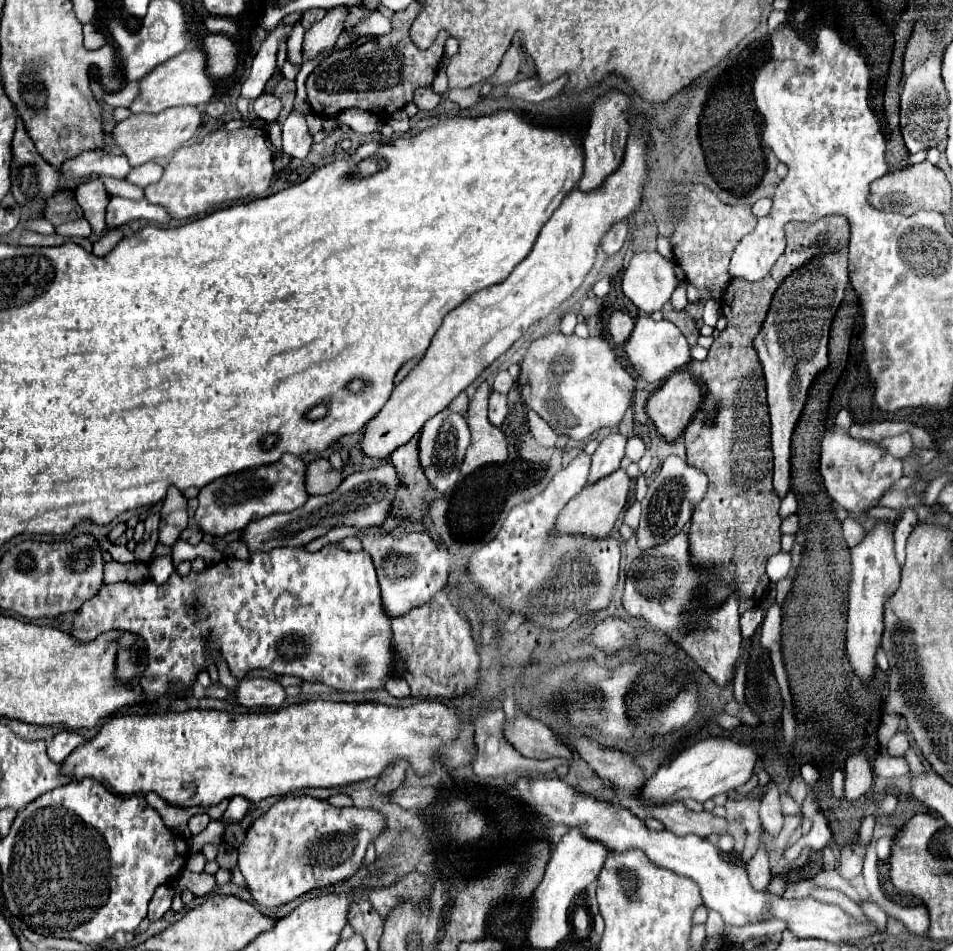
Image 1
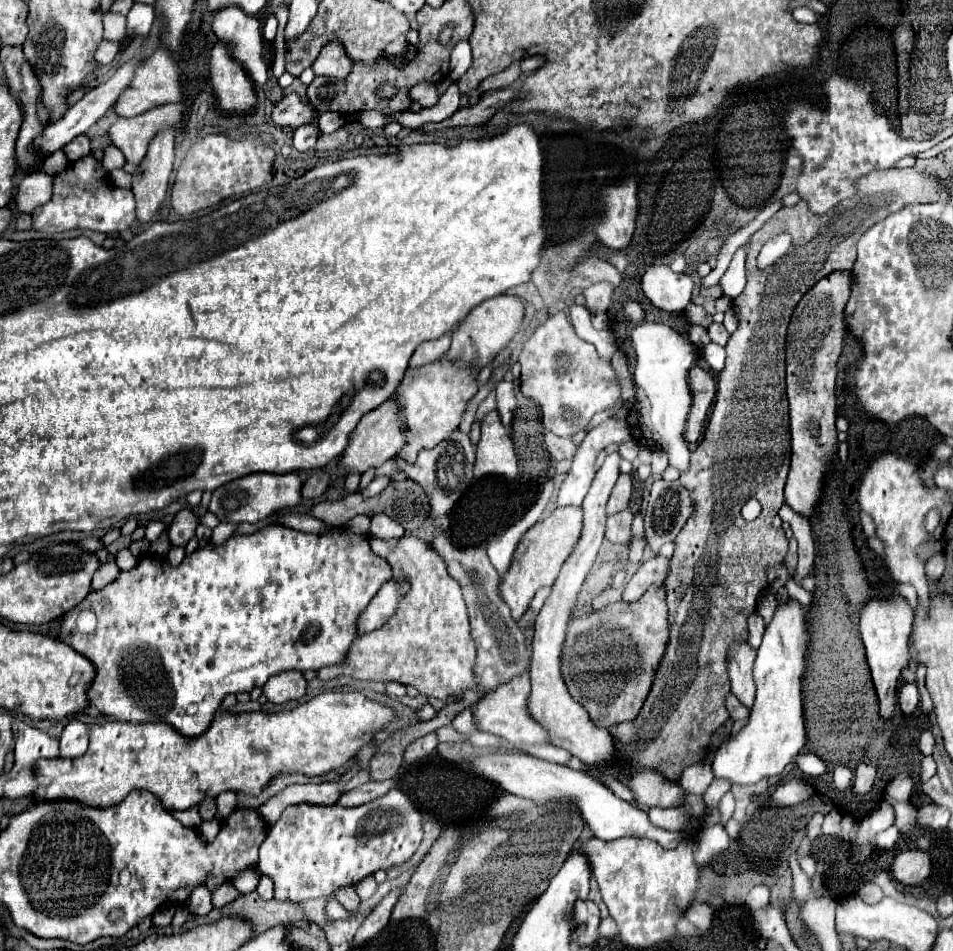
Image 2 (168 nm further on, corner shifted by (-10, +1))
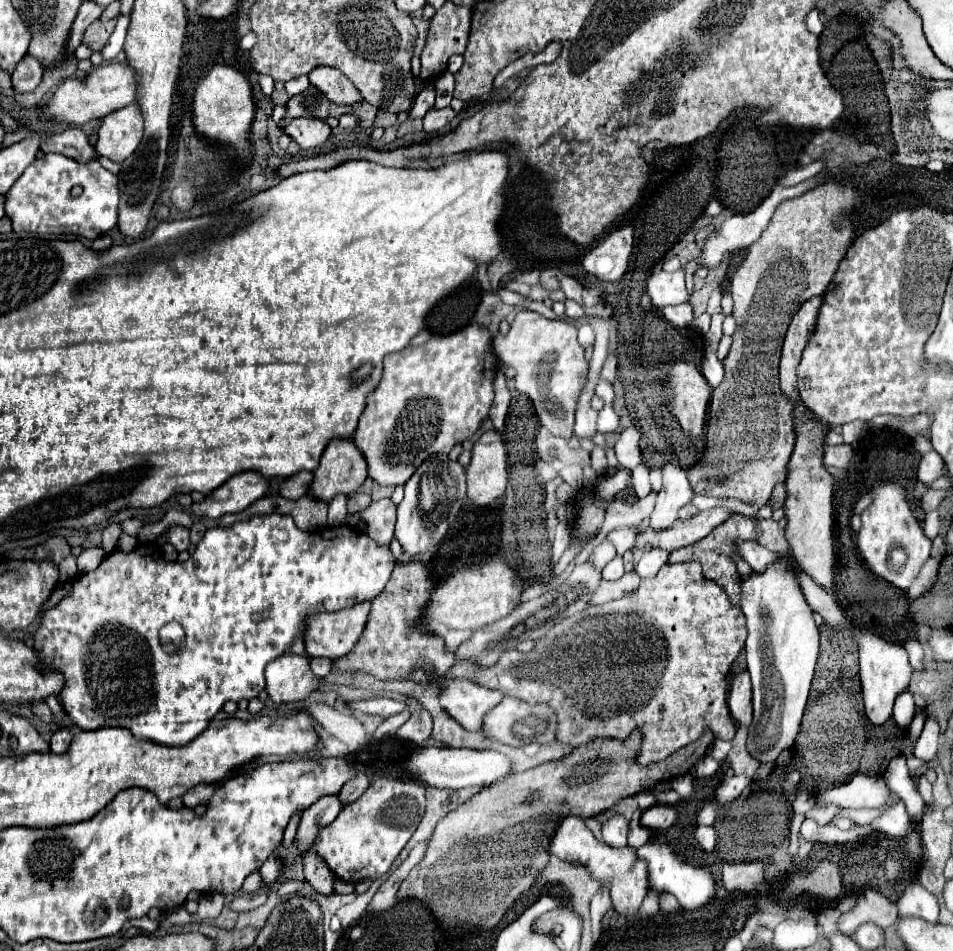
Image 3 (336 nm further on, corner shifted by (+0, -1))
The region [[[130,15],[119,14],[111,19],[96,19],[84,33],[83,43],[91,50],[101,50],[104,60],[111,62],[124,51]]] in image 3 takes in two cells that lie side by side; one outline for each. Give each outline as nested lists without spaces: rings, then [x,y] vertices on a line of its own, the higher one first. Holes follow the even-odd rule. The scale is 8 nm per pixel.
[[[119,14],[119,16],[117,16],[117,23],[115,28],[113,28],[112,35],[101,49],[104,60],[111,62],[115,60],[120,52],[124,51],[129,25],[130,15]]]
[[[117,17],[111,19],[96,19],[88,26],[84,33],[83,43],[89,46],[91,50],[101,50],[112,35],[113,28],[117,23]]]

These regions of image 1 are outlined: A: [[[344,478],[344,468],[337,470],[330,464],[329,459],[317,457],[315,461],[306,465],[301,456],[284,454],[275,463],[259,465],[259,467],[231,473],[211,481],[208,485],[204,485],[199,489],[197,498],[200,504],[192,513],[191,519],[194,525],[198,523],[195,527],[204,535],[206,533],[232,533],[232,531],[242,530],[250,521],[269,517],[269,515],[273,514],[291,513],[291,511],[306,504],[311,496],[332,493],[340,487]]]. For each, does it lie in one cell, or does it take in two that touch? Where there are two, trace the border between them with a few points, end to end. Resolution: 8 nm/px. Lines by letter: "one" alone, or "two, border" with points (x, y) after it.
A: two, border (308, 464), (305, 473), (305, 488), (311, 495)

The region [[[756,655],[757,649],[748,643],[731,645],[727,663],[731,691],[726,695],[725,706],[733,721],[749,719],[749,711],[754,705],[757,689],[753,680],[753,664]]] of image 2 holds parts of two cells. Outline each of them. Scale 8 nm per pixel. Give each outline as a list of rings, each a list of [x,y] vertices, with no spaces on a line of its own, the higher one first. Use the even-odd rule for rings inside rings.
[[[745,644],[731,645],[727,669],[731,684],[731,691],[740,703],[751,710],[757,692],[753,680],[753,664],[757,649]]]
[[[730,691],[725,698],[725,706],[728,710],[730,719],[733,721],[746,721],[749,719],[749,709],[740,703],[740,700]]]

